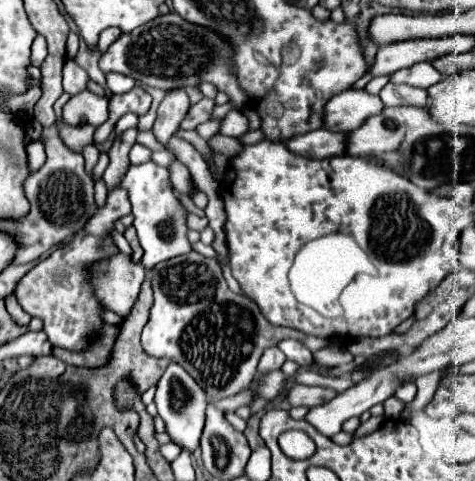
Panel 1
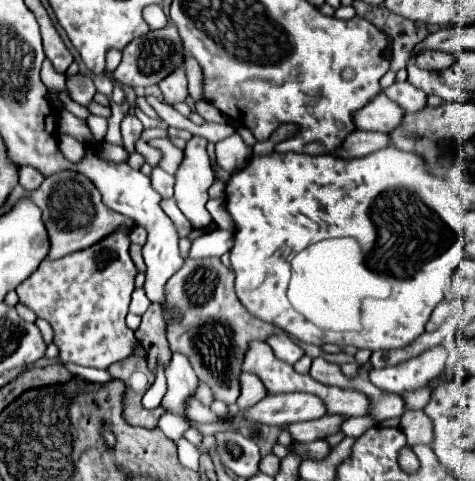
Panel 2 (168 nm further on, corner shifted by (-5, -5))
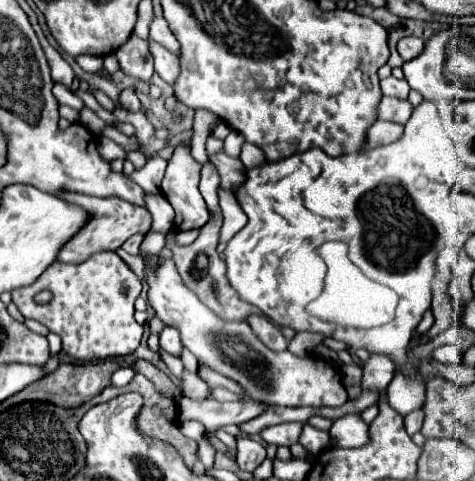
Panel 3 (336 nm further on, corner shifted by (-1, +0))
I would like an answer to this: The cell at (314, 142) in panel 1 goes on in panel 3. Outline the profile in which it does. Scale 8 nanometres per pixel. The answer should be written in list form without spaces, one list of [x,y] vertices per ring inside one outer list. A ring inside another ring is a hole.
[[[375,121],[367,133],[367,145],[365,149],[375,149],[387,143],[397,141],[403,135],[405,127],[399,123],[389,123],[389,121]]]

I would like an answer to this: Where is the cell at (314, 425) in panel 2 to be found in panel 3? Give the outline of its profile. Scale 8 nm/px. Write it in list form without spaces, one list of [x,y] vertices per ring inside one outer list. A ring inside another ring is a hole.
[[[279,423],[279,425],[273,425],[273,427],[267,427],[263,429],[259,435],[265,443],[271,443],[271,445],[287,445],[291,447],[293,443],[297,443],[297,437],[301,433],[301,423]]]

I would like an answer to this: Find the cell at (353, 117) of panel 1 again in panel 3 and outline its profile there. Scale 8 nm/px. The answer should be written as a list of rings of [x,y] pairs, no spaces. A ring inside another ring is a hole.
[[[383,97],[379,103],[379,119],[393,121],[405,125],[411,117],[413,105],[407,99],[395,99],[395,97]]]

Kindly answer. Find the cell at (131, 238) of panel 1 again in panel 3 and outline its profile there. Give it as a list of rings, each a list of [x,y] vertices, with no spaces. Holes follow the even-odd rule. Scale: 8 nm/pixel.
[[[119,249],[119,251],[115,251],[123,261],[125,261],[125,265],[139,277],[139,279],[143,279],[145,277],[145,261],[137,255],[137,257],[131,257],[131,255],[127,255],[123,249]]]

